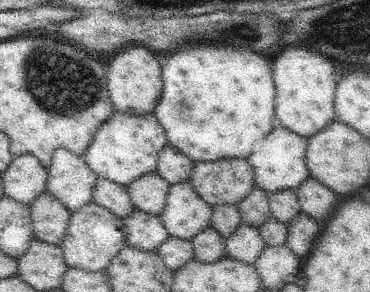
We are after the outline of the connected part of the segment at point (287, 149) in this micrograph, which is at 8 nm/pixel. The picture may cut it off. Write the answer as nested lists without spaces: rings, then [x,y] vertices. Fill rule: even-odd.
[[[275,124],[274,130],[254,144],[254,152],[247,160],[252,165],[255,174],[255,186],[263,188],[268,194],[280,190],[296,190],[308,176],[310,171],[306,166],[305,152],[308,141],[296,132]],[[262,142],[262,144],[258,144]]]

